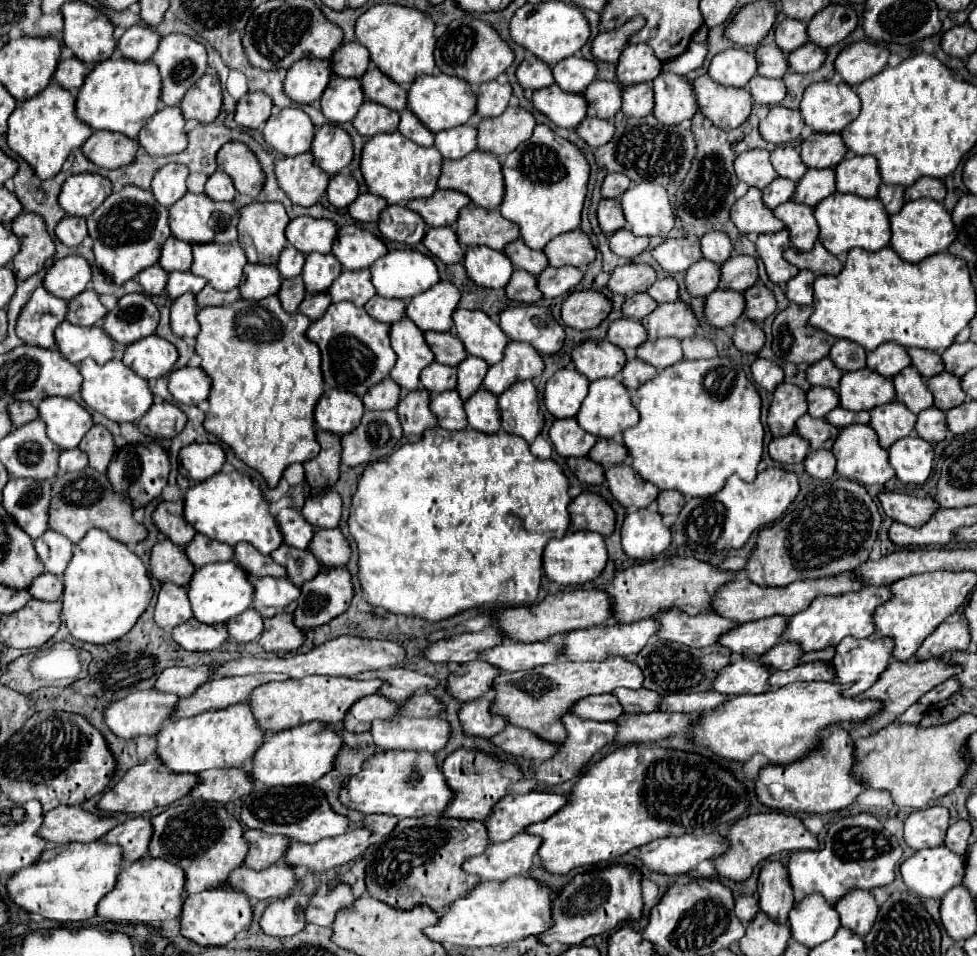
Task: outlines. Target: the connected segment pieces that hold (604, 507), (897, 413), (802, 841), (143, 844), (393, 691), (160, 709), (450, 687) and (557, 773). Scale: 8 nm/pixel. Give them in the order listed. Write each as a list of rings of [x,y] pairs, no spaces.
[[[584,490],[568,506],[571,522],[568,532],[589,530],[611,536],[615,530],[615,510],[594,492]]]
[[[899,400],[889,402],[885,406],[877,406],[871,410],[871,428],[875,428],[879,436],[879,444],[889,448],[899,438],[913,434],[917,416],[905,408]]]
[[[763,812],[763,814],[751,814],[745,818],[739,818],[737,822],[729,826],[725,838],[729,840],[729,848],[721,856],[715,856],[711,862],[719,876],[739,880],[739,882],[747,880],[753,868],[761,860],[767,860],[771,854],[777,854],[783,850],[815,850],[819,846],[817,838],[805,830],[805,826],[801,824],[797,816],[787,816],[781,812]]]
[[[129,818],[109,830],[103,838],[107,844],[117,844],[123,850],[125,862],[135,862],[147,854],[151,840],[151,822],[147,818]]]
[[[407,668],[371,670],[371,672],[357,674],[353,678],[361,678],[361,680],[379,678],[379,680],[383,680],[383,686],[377,690],[377,694],[383,696],[383,698],[387,698],[387,700],[393,700],[393,702],[403,702],[413,692],[427,690],[427,688],[433,688],[437,684],[435,678],[419,674],[419,672],[413,672],[413,670],[407,670]]]
[[[141,690],[113,702],[103,710],[103,718],[107,728],[123,740],[137,736],[155,736],[161,722],[165,722],[173,712],[177,700],[179,698],[175,694]]]
[[[473,660],[461,664],[461,670],[451,672],[447,676],[447,692],[459,700],[459,702],[469,702],[475,698],[485,696],[485,692],[491,690],[493,678],[499,674],[497,668],[483,660]]]
[[[565,714],[561,718],[565,730],[567,730],[567,738],[565,742],[559,744],[559,750],[555,756],[551,756],[549,760],[541,762],[535,770],[535,780],[537,784],[545,784],[545,786],[553,786],[553,784],[563,784],[567,780],[573,780],[581,768],[591,760],[591,756],[595,752],[599,752],[605,744],[611,744],[615,734],[617,734],[617,724],[613,722],[595,722],[595,720],[585,720],[579,718],[575,714]]]

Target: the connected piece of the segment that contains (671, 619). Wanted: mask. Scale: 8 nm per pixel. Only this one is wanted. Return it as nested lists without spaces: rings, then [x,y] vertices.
[[[669,608],[665,612],[657,612],[653,616],[661,624],[657,636],[661,640],[685,644],[689,648],[705,648],[717,642],[717,636],[725,634],[727,630],[739,626],[733,620],[725,620],[715,614],[699,614],[699,616],[689,616],[677,608]]]

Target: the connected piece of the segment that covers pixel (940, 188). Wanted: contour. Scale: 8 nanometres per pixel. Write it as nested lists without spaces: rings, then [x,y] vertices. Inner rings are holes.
[[[921,178],[917,180],[917,184],[909,186],[907,188],[907,196],[911,200],[917,200],[917,198],[931,198],[931,200],[937,200],[937,202],[943,202],[947,194],[947,188],[943,184],[943,180],[937,180],[937,178]]]

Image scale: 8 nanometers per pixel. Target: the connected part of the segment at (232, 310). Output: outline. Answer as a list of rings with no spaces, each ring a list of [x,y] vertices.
[[[277,296],[253,302],[237,300],[229,306],[209,306],[197,314],[197,320],[201,332],[197,336],[195,352],[203,358],[201,368],[213,378],[205,428],[221,442],[229,444],[237,458],[251,468],[257,468],[265,476],[267,484],[275,488],[289,464],[305,462],[319,454],[313,430],[313,410],[323,394],[323,374],[321,352],[317,344],[305,336],[311,320],[301,312],[285,312]]]

